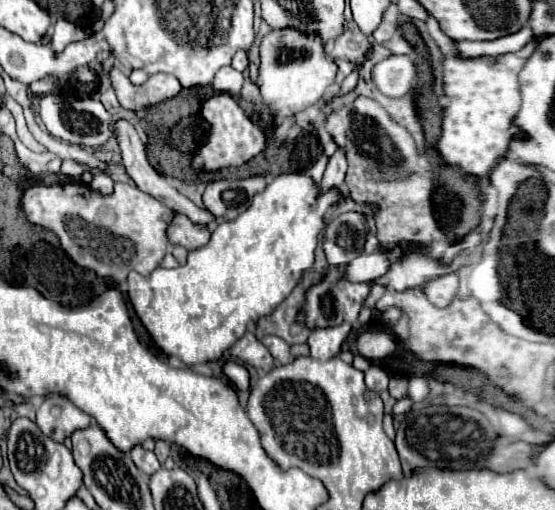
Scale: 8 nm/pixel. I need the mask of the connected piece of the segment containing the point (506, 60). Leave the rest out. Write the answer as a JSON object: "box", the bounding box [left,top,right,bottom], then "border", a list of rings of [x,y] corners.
{"box":[427,16,539,178],"border":[[[431,16],[427,20],[427,30],[443,54],[443,92],[451,100],[443,108],[437,150],[447,164],[459,166],[469,176],[483,178],[505,158],[511,140],[527,138],[527,134],[513,124],[519,112],[517,74],[539,46],[539,40],[531,40],[521,50],[503,56],[461,58],[453,40],[441,32],[437,20]]]}

